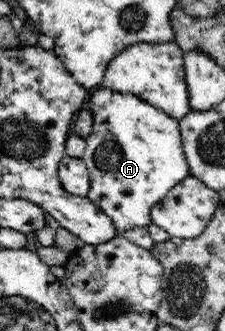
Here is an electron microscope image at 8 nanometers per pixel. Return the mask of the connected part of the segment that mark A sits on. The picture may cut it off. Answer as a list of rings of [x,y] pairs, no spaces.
[[[98,87],[90,92],[87,104],[91,106],[91,114],[93,114],[93,131],[91,135],[85,139],[86,150],[82,155],[82,161],[86,164],[90,174],[90,189],[87,193],[87,197],[95,204],[97,207],[101,208],[105,214],[113,220],[113,226],[115,226],[118,236],[125,235],[129,229],[132,227],[144,227],[146,228],[152,223],[150,218],[150,211],[157,202],[163,199],[169,190],[172,190],[177,184],[181,183],[185,177],[190,176],[190,168],[188,167],[188,162],[186,161],[186,155],[183,150],[182,136],[180,131],[180,126],[178,119],[174,119],[169,115],[166,115],[162,110],[157,110],[153,105],[150,105],[145,100],[136,97],[131,94],[119,94],[119,92],[111,88]]]

